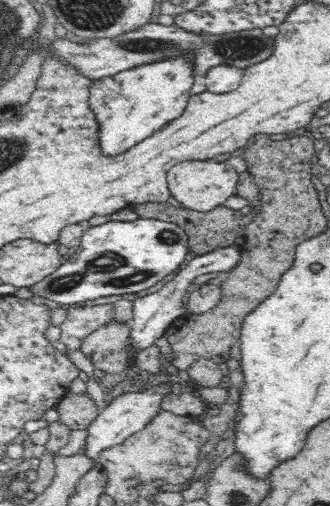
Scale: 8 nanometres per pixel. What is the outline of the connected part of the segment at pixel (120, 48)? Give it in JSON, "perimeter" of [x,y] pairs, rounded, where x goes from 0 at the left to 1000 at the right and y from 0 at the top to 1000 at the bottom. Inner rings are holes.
{"perimeter":[[[461,45],[439,55],[427,55],[424,61],[385,65],[361,75],[294,77],[291,81],[273,79],[273,83],[264,79],[252,87],[203,75],[173,75],[133,115],[170,105],[170,109],[182,109],[179,119],[194,119],[203,126],[221,126],[230,140],[242,140],[282,160],[421,134],[436,126],[467,126],[467,123],[564,113],[582,130],[582,148],[591,156],[624,152],[636,138],[655,136],[667,128],[745,138],[755,130],[821,115],[830,109],[833,93],[833,75],[806,71],[788,55],[648,69],[597,67],[533,49],[497,51],[497,47]]]}

